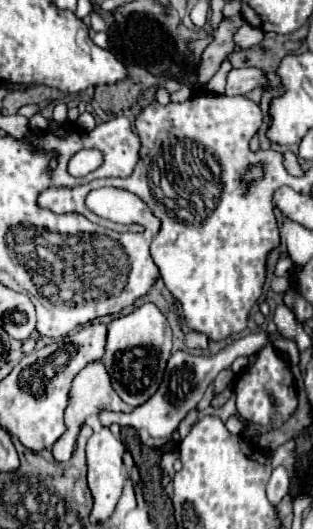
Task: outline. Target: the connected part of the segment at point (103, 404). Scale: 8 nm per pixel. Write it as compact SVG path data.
M98 361L98 363L86 365L86 367L74 377L74 381L72 381L72 387L70 387L70 393L68 393L68 405L66 405L66 411L64 411L66 431L64 431L64 435L62 435L62 437L54 443L54 447L52 447L52 453L54 453L54 459L56 459L56 461L66 463L66 461L72 457L74 443L76 443L76 437L78 437L80 427L84 425L84 421L86 421L90 415L98 415L100 411L130 413L132 407L130 407L130 405L124 405L124 401L120 401L120 397L118 397L116 391L112 389L112 383L110 383L110 377L108 377L104 365Z

